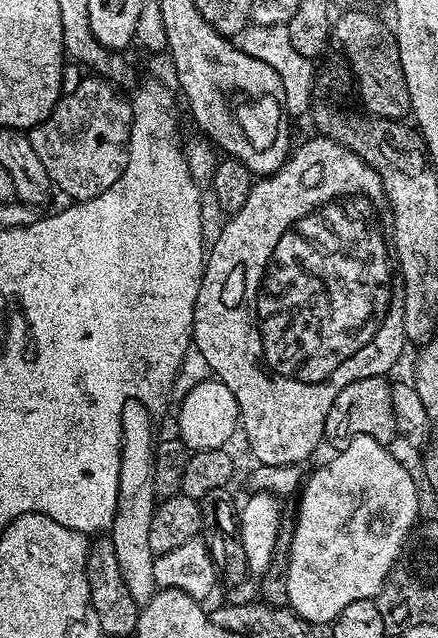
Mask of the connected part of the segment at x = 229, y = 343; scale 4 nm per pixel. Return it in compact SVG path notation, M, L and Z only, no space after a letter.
M317 136L293 147L286 163L274 174L259 177L251 185L244 208L229 215L214 243L209 243L206 269L202 272L200 292L196 296L194 309L193 349L203 354L211 365L211 375L223 382L236 396L240 415L240 430L246 433L246 442L254 453L254 462L264 465L296 465L305 463L305 458L314 454L318 445L323 445L328 420L328 408L332 400L344 392L348 384L365 378L380 378L389 375L389 370L398 362L402 349L408 346L406 333L402 331L404 320L402 277L398 273L390 235L393 229L390 203L383 182L376 171L360 156L341 146L333 138Z

